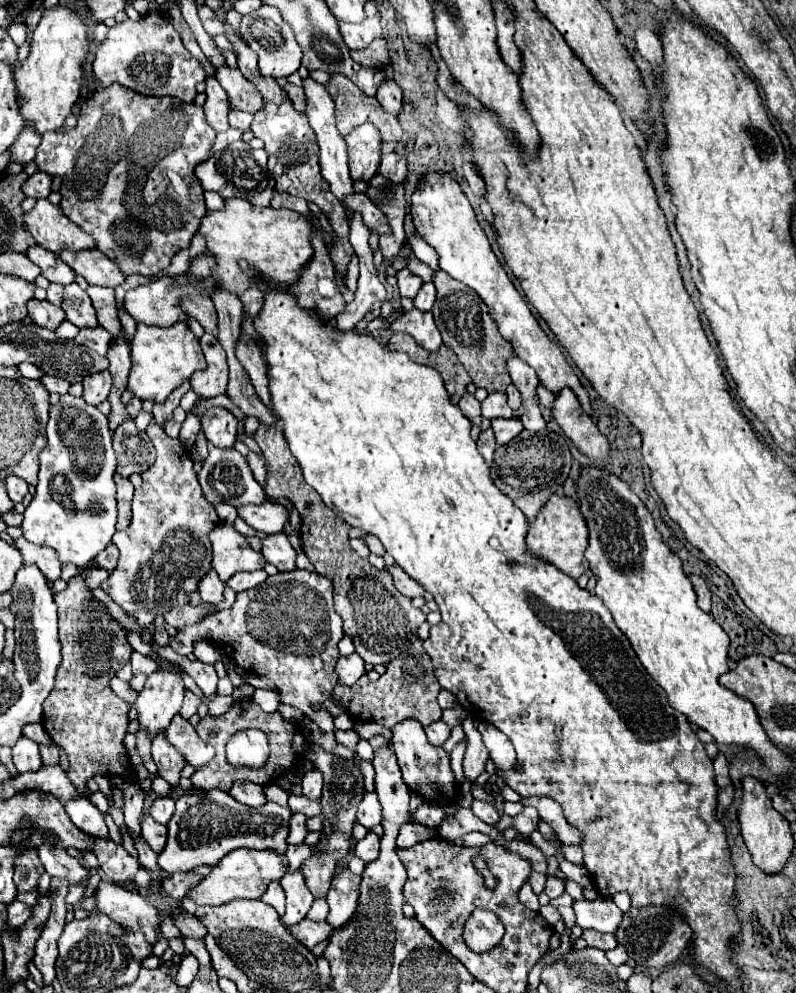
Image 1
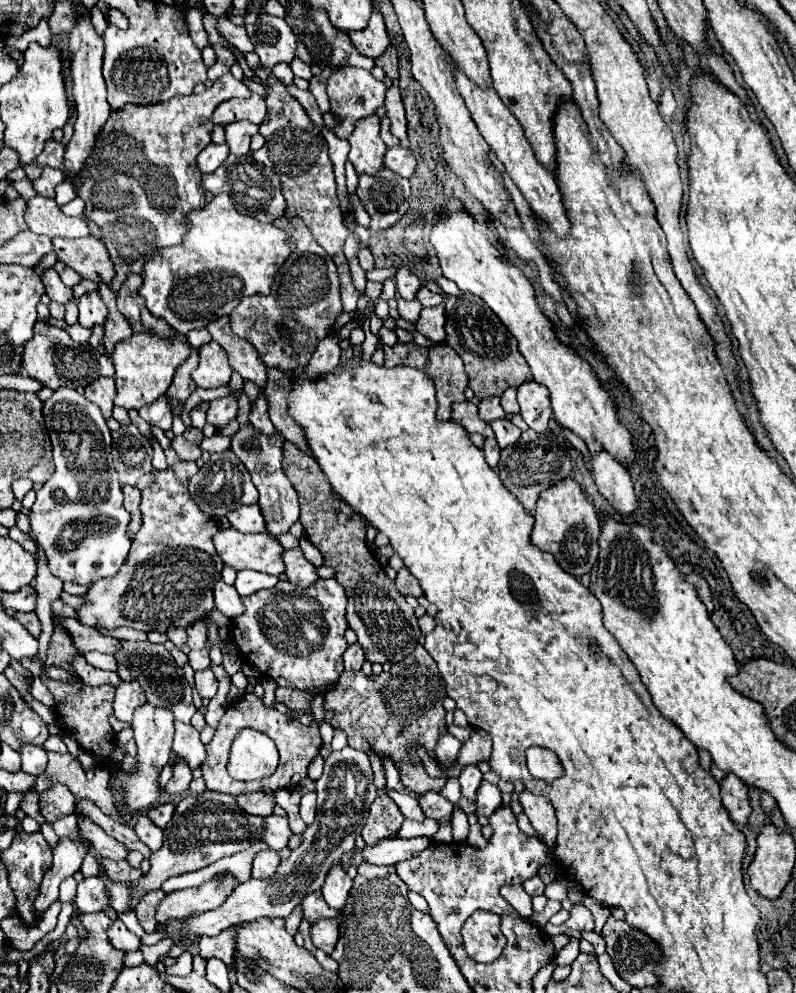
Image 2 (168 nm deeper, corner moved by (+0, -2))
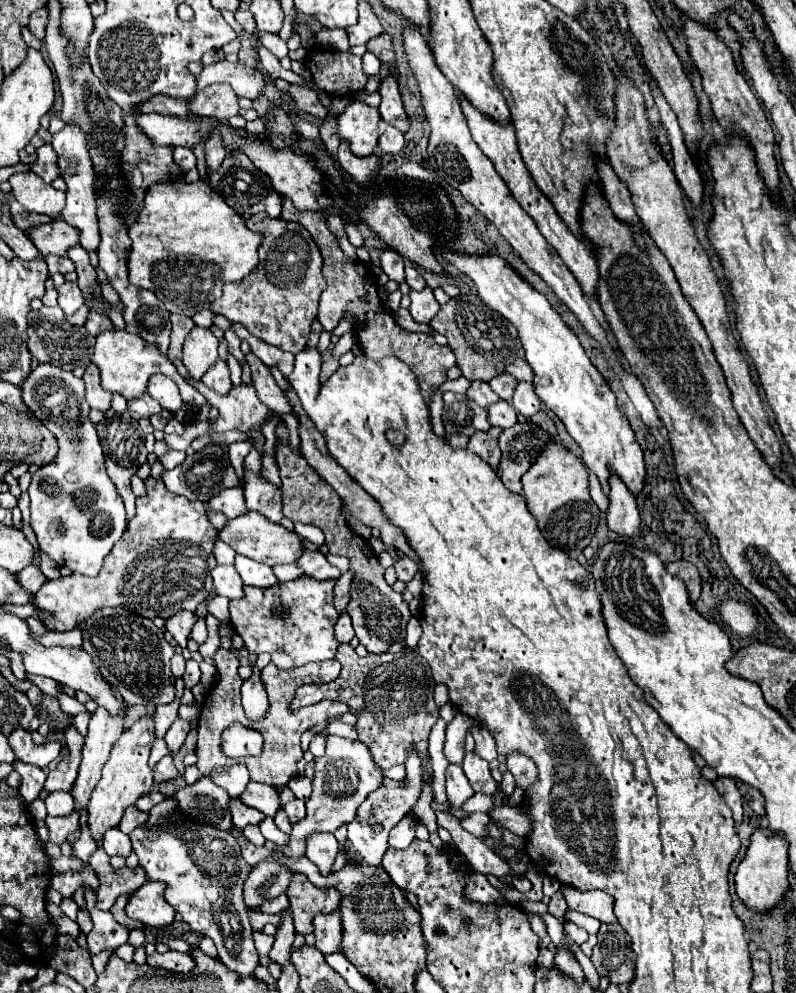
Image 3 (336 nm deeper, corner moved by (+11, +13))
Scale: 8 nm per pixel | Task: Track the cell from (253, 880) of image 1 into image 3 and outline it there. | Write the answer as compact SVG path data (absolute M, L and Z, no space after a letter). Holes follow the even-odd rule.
M148 881L134 891L126 905L126 915L144 927L162 929L174 921L174 909L164 901L164 883Z

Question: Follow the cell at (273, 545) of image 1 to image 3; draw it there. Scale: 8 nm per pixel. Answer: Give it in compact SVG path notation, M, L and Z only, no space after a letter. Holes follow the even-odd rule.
M304 551L304 557L300 557L298 567L306 575L310 575L314 579L320 579L320 581L326 581L326 579L334 579L336 581L342 575L340 569L330 565L326 555L322 555L320 551Z

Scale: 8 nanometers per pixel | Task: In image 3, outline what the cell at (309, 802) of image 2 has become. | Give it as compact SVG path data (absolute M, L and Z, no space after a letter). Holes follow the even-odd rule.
M294 799L294 801L290 801L290 803L284 805L284 811L286 811L290 823L294 825L294 823L298 823L300 819L304 819L304 815L306 815L306 805L304 805L302 799Z

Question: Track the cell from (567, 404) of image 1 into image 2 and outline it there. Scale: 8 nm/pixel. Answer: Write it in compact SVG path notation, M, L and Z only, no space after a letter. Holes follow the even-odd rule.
M607 450L589 452L591 474L599 492L615 506L623 516L633 514L637 510L637 498L633 492L631 478L623 464L619 464Z

